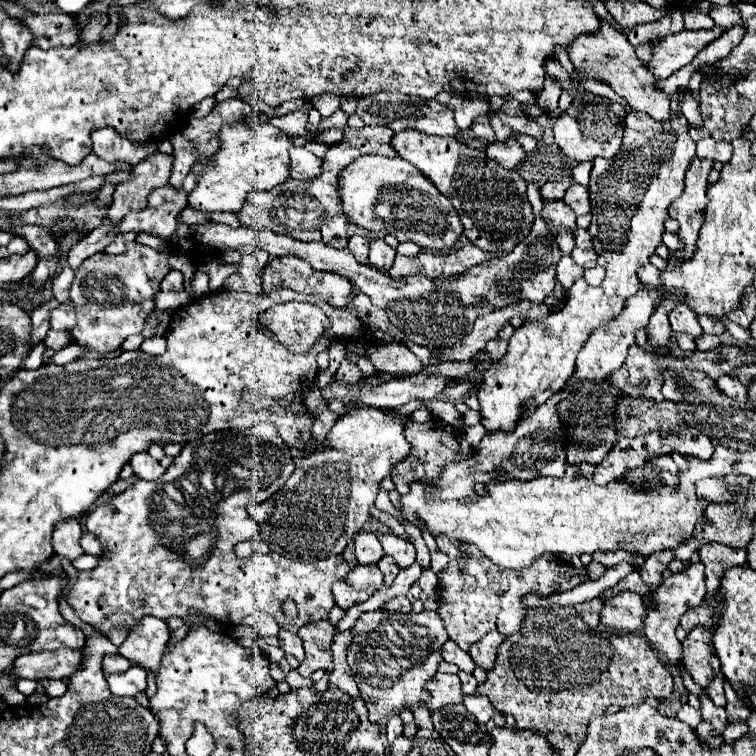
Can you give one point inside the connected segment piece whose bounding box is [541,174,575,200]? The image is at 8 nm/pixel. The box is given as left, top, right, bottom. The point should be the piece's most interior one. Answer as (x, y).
(556, 190)

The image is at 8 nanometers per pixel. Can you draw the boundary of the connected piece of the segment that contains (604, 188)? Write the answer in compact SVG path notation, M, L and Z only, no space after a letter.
M671 98L671 106L673 106L673 116L665 122L655 122L653 118L649 118L643 112L627 114L621 150L611 160L597 158L593 162L591 180L589 180L591 224L589 224L587 232L593 240L595 252L607 260L607 266L605 266L607 276L599 288L593 288L585 282L585 278L579 278L569 288L567 302L561 310L551 312L545 320L525 320L525 324L521 324L513 332L513 336L509 340L507 354L497 364L495 362L489 364L489 368L483 372L483 384L477 390L477 398L481 404L481 416L483 416L481 424L487 428L487 432L513 430L521 416L519 406L527 398L545 402L553 392L559 392L567 384L569 376L573 374L577 352L583 348L583 344L587 342L591 332L597 330L599 326L609 324L613 320L613 316L617 316L625 308L627 298L631 298L639 292L641 282L637 278L637 268L647 266L649 258L655 254L657 246L661 244L661 236L665 232L663 224L669 218L667 208L677 196L681 196L685 172L695 156L695 142L689 138L689 132L687 132L689 124L687 124L687 118L681 114L679 100Z

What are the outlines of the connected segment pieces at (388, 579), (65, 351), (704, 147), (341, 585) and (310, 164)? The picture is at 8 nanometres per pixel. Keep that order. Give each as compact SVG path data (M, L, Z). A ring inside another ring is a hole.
M383 556L383 558L377 562L377 566L379 566L381 572L385 574L385 586L391 586L393 580L397 578L397 574L399 574L399 566L397 566L393 560L389 560L389 556Z
M69 344L67 347L57 351L54 354L52 357L52 363L57 365L65 365L73 360L82 358L86 353L88 353L88 351L84 348L76 344Z
M711 136L697 140L697 156L699 158L709 158L715 162L719 160L725 164L731 160L731 152L733 152L733 148L725 140L713 140Z
M337 582L333 584L333 594L335 594L335 604L343 610L367 600L371 596L371 590L355 590L347 582Z
M293 148L293 156L291 156L291 176L297 180L311 180L321 176L321 168L323 168L323 160L317 158L315 154L311 154L305 148Z

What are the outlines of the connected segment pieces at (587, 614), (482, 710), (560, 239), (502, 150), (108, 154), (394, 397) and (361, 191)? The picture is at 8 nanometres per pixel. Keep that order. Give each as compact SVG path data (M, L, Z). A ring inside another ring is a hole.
M595 598L595 600L589 600L589 602L583 602L583 604L577 604L577 614L579 618L589 626L589 628L597 628L599 626L599 610L603 606L603 600L601 598Z
M465 696L463 704L481 724L485 724L495 714L495 708L491 706L489 698L485 698L485 696Z
M561 230L555 239L563 255L570 255L575 246L574 236L571 232Z
M511 136L507 142L493 142L493 144L489 144L485 154L489 156L489 160L497 160L497 164L503 166L505 170L515 170L515 166L525 156L525 152L517 144L515 136Z
M101 128L91 134L93 138L93 152L107 162L131 162L133 166L153 154L157 146L153 142L149 144L133 144L125 136L119 136L113 128Z
M409 376L405 380L391 380L385 382L377 388L371 388L369 384L359 388L359 386L343 386L343 384L329 384L325 390L321 390L325 402L331 398L339 400L357 400L367 406L377 406L377 408L399 408L411 400L433 400L451 380L443 376Z
M361 156L341 174L341 200L349 220L365 230L415 242L423 250L449 250L463 236L463 224L451 202L407 160Z

